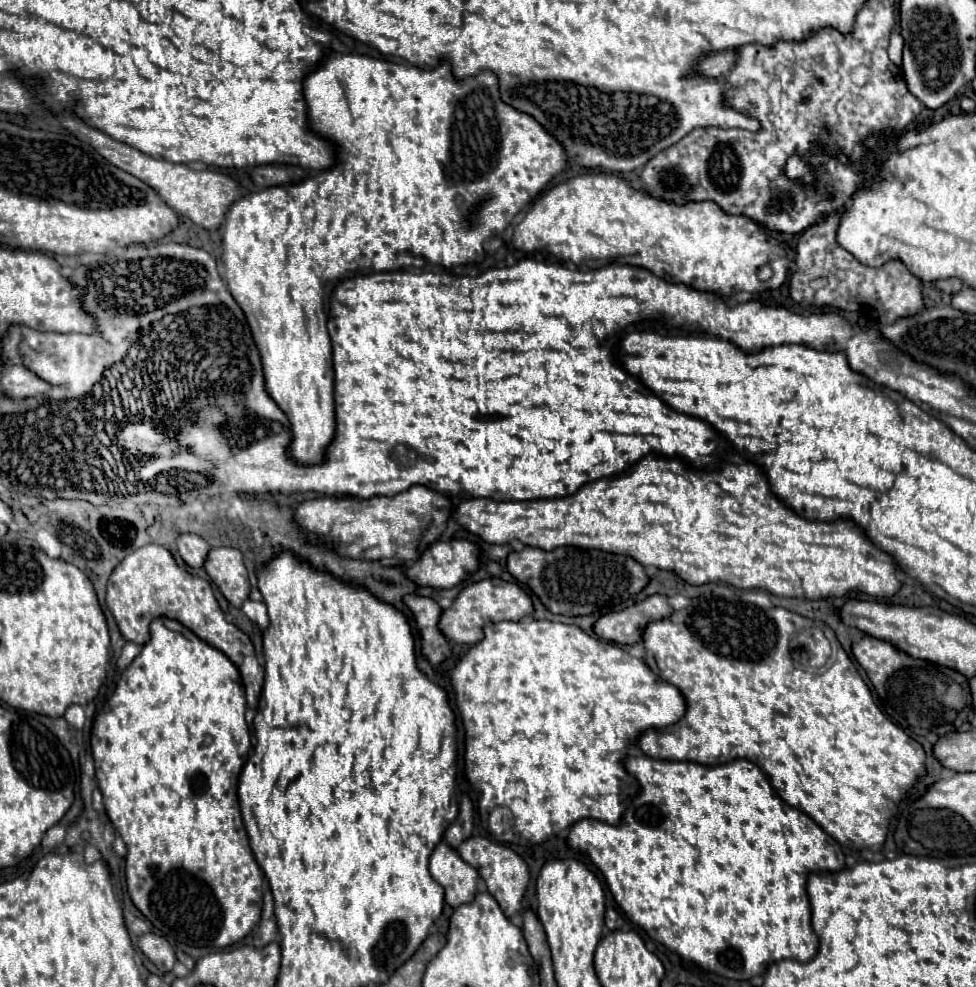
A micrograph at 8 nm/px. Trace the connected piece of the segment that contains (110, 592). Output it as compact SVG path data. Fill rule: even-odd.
M146 545L130 553L110 575L108 589L106 589L106 603L120 627L120 633L126 641L144 645L150 637L148 625L156 617L168 617L180 621L184 627L188 627L194 635L198 635L202 641L214 645L218 651L226 653L228 659L238 667L248 699L248 707L256 709L258 699L262 693L262 679L264 669L260 667L252 641L246 633L242 633L236 625L228 623L216 597L206 579L194 577L182 567L176 565L174 557L168 549L160 545Z

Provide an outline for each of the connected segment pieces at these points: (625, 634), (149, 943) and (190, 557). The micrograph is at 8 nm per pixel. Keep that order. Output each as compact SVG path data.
M652 595L624 611L602 615L594 623L594 633L604 641L612 641L620 645L634 645L642 641L642 629L650 621L668 617L670 613L672 613L672 607L668 605L666 597Z
M146 933L138 939L138 947L142 949L142 953L162 971L172 971L172 965L176 963L176 955L174 949L170 947L170 943L154 933Z
M186 533L186 535L180 535L176 539L176 543L178 543L178 553L180 553L180 557L184 559L184 563L188 567L196 569L196 567L204 565L204 559L206 559L210 547L202 537Z

